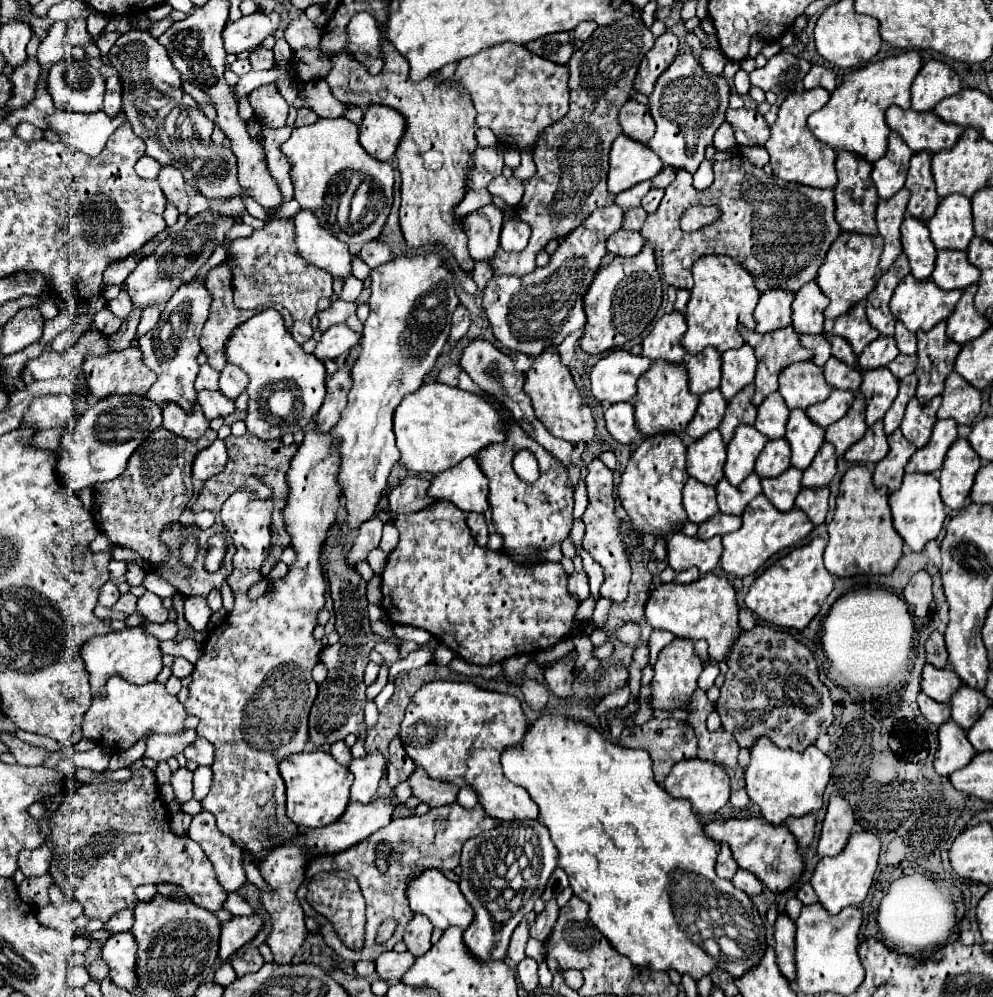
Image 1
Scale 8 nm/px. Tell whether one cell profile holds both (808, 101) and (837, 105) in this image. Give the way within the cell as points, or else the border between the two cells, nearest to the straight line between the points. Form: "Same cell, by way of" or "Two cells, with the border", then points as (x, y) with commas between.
Two cells, with the border (830, 94), (827, 104), (821, 110), (815, 111), (807, 119), (807, 125), (811, 133), (819, 141), (826, 143), (829, 147), (836, 150)

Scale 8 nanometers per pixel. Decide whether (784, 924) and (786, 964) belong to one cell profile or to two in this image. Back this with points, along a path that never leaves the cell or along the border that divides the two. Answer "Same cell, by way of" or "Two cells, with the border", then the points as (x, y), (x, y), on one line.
Same cell, by way of (790, 944)

